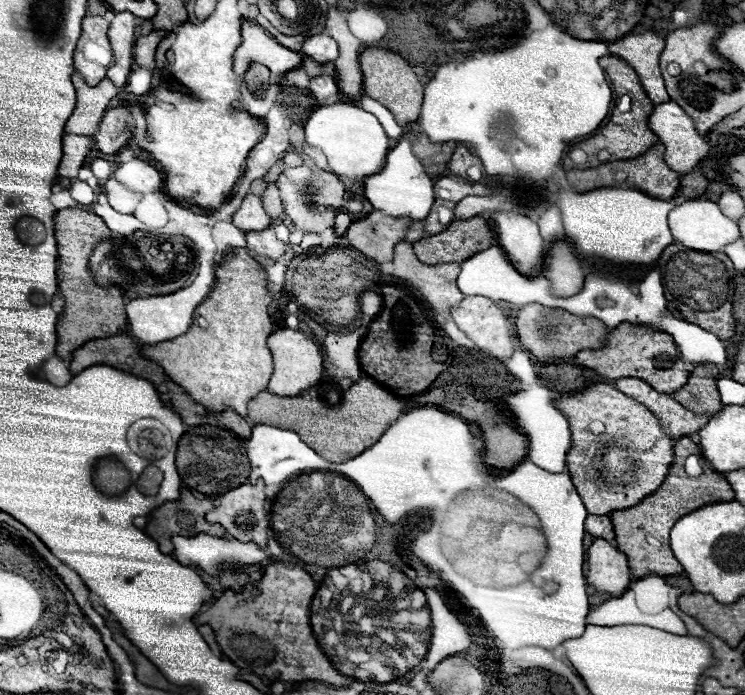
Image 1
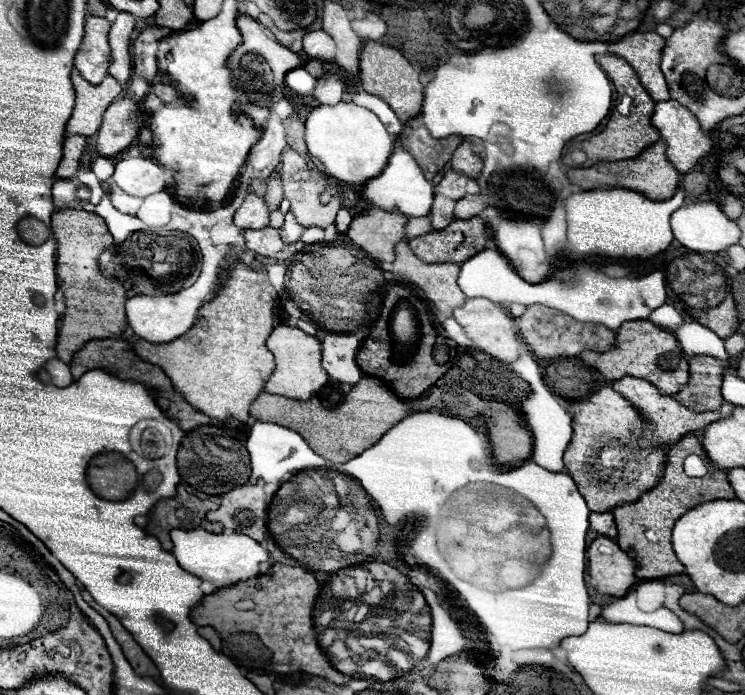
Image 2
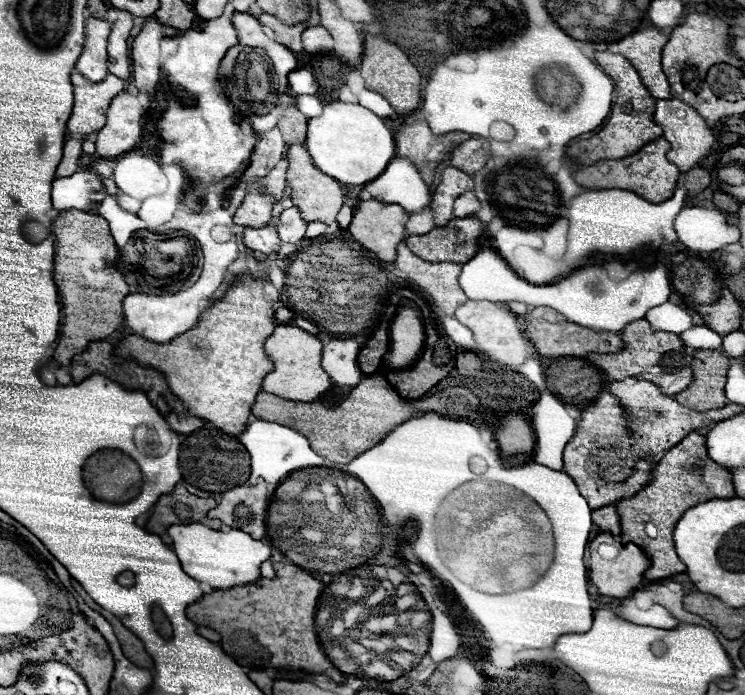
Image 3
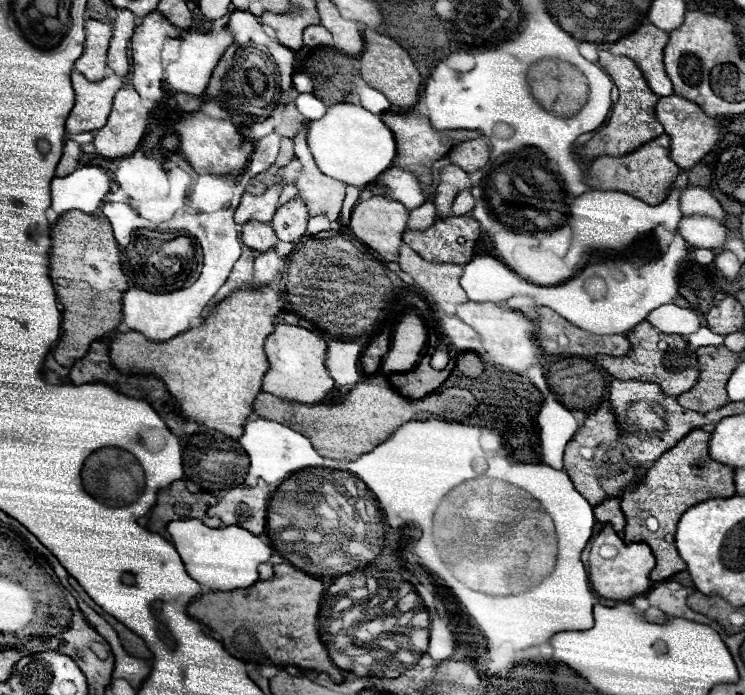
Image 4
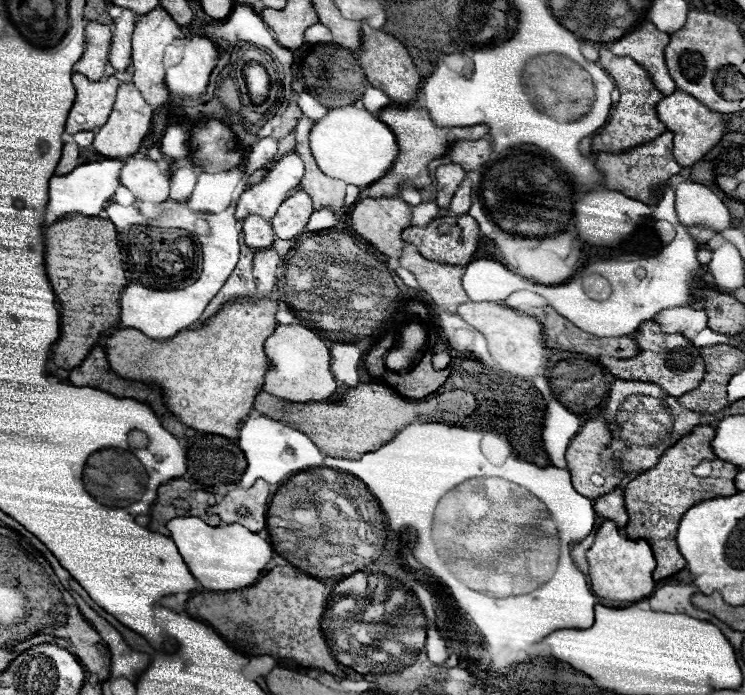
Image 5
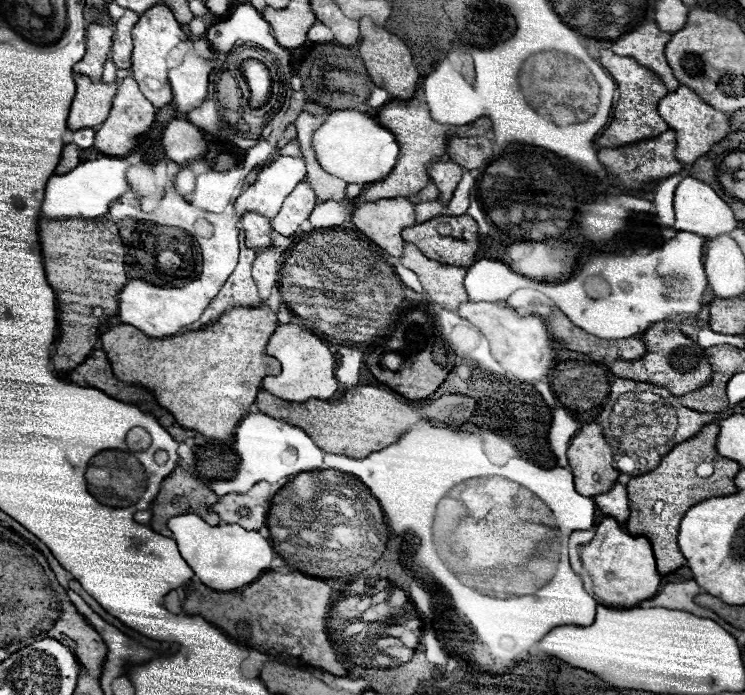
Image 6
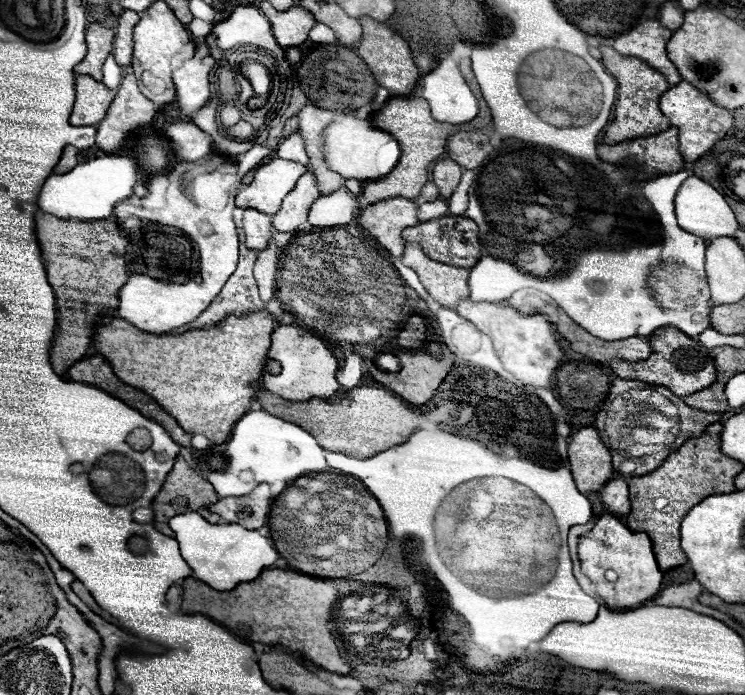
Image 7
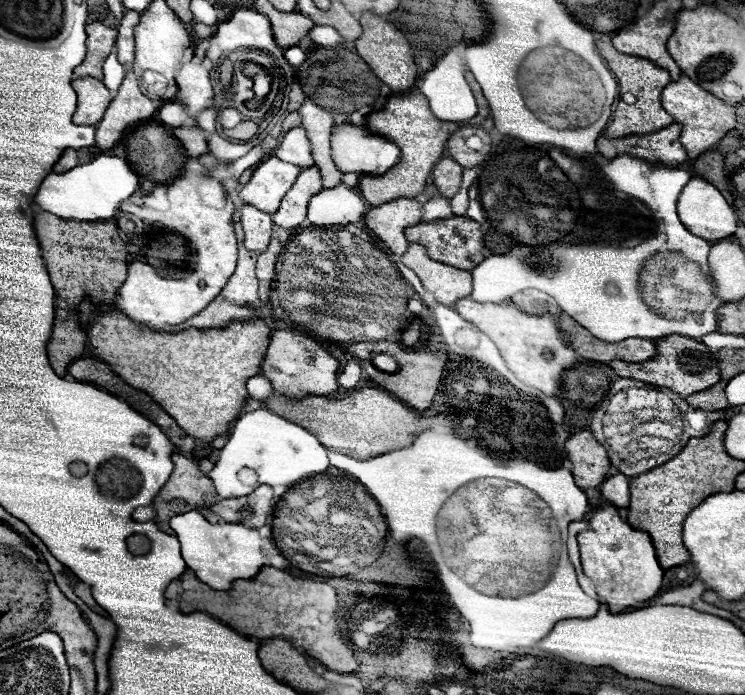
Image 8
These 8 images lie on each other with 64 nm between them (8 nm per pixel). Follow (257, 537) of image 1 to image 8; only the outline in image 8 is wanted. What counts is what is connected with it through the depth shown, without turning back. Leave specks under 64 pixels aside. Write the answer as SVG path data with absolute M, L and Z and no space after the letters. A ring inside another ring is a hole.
M260 486L248 496L220 500L210 510L222 516L224 522L242 524L248 528L260 528L268 522L274 510L274 494L270 486Z

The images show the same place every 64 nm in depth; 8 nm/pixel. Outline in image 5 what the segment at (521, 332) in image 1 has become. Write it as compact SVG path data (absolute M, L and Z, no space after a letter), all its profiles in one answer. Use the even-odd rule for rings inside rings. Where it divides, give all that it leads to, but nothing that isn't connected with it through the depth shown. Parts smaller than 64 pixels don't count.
M546 308L544 318L544 332L548 348L554 350L568 350L568 352L582 352L592 358L598 356L612 356L612 358L634 358L640 348L634 338L598 338L580 328L572 322L562 318L554 308Z

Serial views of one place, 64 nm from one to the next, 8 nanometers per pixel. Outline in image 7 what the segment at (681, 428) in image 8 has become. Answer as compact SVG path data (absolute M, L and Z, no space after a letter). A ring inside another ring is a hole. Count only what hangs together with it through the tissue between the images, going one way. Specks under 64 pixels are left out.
M618 378L612 384L610 394L608 394L602 410L596 414L593 426L598 430L602 442L610 449L616 450L622 458L638 458L636 474L646 474L646 472L656 470L668 458L668 454L680 446L680 442L698 437L708 425L724 420L724 412L710 413L690 408L684 404L682 398L672 394L668 388L662 390L662 394L666 398L654 390L632 390L632 388L648 388L648 384ZM624 390L628 390L628 392L624 392ZM608 406L610 406L610 410L606 414ZM681 433L684 440L679 438ZM674 440L676 440L676 444L674 444ZM668 446L672 446L672 450ZM664 448L668 448L668 450L664 450Z

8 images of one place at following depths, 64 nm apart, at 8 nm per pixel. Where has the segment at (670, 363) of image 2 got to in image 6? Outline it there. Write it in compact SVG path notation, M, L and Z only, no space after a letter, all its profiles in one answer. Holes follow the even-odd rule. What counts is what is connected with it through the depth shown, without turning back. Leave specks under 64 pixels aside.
M656 324L650 326L642 334L642 342L646 344L648 354L640 360L614 360L610 364L610 370L618 378L626 380L638 380L638 382L648 382L656 386L666 386L674 396L688 394L688 390L698 390L700 386L706 386L706 382L712 378L712 368L706 360L704 348L698 346L694 340L690 340L686 334L682 334L676 326L668 330L670 324Z

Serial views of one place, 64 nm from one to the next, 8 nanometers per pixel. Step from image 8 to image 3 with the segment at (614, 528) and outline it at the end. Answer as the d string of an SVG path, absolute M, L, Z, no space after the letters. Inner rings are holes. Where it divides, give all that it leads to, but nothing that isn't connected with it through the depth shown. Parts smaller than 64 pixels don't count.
M602 532L598 534L592 542L590 542L590 580L592 584L598 588L598 592L602 596L612 596L612 598L628 598L632 592L640 590L644 586L644 572L652 566L652 560L644 554L642 548L638 548L636 544L620 544L610 532ZM600 544L614 544L618 548L618 556L612 560L606 560L598 554L598 546Z

